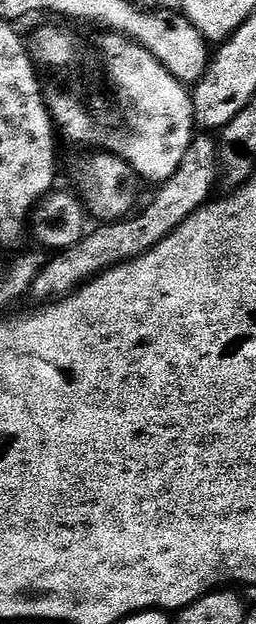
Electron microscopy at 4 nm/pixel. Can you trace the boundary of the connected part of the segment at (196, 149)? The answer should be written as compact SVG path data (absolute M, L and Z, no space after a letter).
M211 133L196 134L195 140L189 145L185 157L181 157L181 165L173 177L158 188L155 200L136 217L128 217L118 222L104 222L96 226L96 231L88 230L79 242L71 247L51 255L51 260L39 276L33 281L30 294L39 301L54 301L70 295L77 287L82 287L88 279L95 278L108 267L119 263L128 263L131 259L145 254L165 236L188 219L197 208L203 206L216 194L215 182L221 179L219 165L219 144L216 136Z

